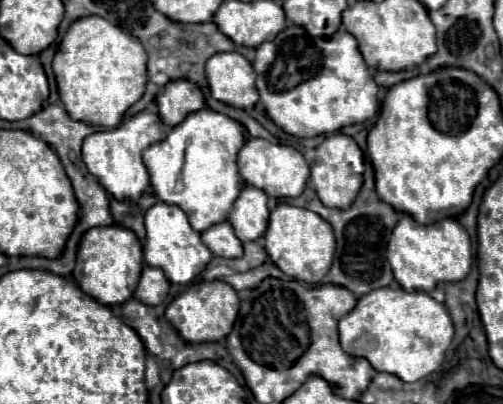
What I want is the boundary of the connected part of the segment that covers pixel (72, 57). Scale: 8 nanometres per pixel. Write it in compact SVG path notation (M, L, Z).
M86 16L86 18L72 22L72 26L68 28L66 36L60 42L60 52L56 52L54 62L52 62L60 100L66 108L66 112L70 114L70 118L82 120L82 122L94 124L94 126L116 128L122 122L124 112L134 102L138 102L146 90L146 82L148 82L146 60L148 60L148 54L146 54L142 42L138 38L122 32L118 26L110 24L108 20L104 20L100 16Z

